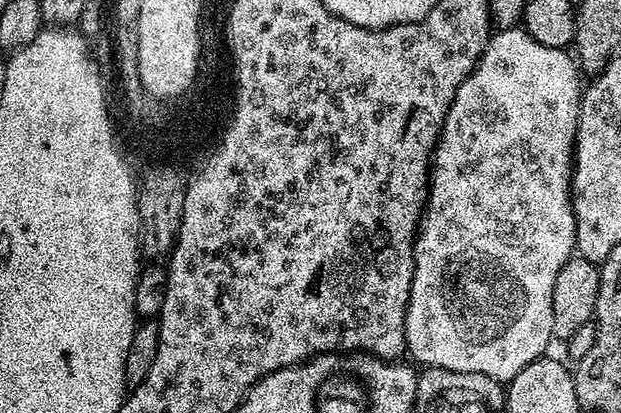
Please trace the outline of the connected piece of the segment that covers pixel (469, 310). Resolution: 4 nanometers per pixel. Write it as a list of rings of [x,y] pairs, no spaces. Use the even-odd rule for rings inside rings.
[[[519,25],[504,30],[497,30],[492,38],[488,40],[486,49],[482,53],[480,60],[476,63],[474,70],[466,77],[466,81],[462,81],[462,85],[458,85],[458,93],[454,93],[454,101],[446,113],[444,127],[440,130],[440,140],[436,142],[436,154],[432,157],[432,165],[430,168],[428,201],[424,218],[420,221],[416,236],[416,248],[414,249],[414,281],[412,282],[412,289],[410,291],[404,336],[406,337],[407,354],[409,356],[412,354],[417,359],[417,361],[415,360],[417,364],[423,365],[424,367],[437,367],[438,369],[454,369],[460,375],[462,373],[482,373],[491,379],[510,381],[515,375],[522,373],[522,369],[526,369],[526,365],[530,365],[530,361],[541,358],[547,352],[544,350],[547,349],[548,342],[553,342],[554,280],[558,278],[558,272],[562,270],[562,265],[566,265],[566,261],[573,258],[574,252],[576,251],[576,222],[574,221],[574,209],[572,208],[572,168],[576,153],[578,121],[580,120],[580,96],[582,94],[582,82],[580,83],[580,79],[582,80],[582,72],[577,60],[565,48],[541,45],[538,41],[534,41],[534,37],[528,35],[523,26]]]

